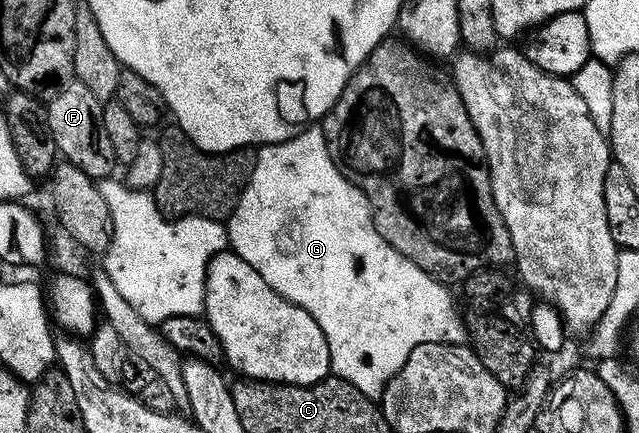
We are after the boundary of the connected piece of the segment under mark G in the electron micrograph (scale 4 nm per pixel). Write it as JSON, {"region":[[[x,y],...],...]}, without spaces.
{"region":[[[309,125],[307,128],[301,129],[300,133],[290,140],[275,142],[257,149],[255,155],[254,172],[241,195],[240,204],[234,208],[234,212],[226,223],[228,245],[231,253],[246,260],[246,264],[250,264],[250,268],[254,268],[254,272],[258,272],[258,276],[262,276],[262,280],[266,280],[266,284],[270,284],[270,288],[274,288],[274,292],[278,292],[278,296],[290,300],[295,306],[310,312],[310,316],[314,316],[318,328],[322,328],[322,336],[326,336],[326,344],[330,348],[331,373],[335,377],[355,384],[380,381],[383,383],[386,376],[400,371],[402,364],[408,359],[410,352],[414,352],[414,348],[418,348],[418,344],[427,342],[464,344],[469,341],[470,331],[465,319],[463,317],[460,319],[460,314],[456,311],[456,302],[452,299],[451,292],[448,291],[451,289],[445,283],[439,282],[437,278],[431,278],[426,272],[422,272],[422,268],[418,268],[418,264],[406,260],[406,256],[402,256],[402,252],[398,252],[390,244],[386,244],[386,240],[382,240],[382,236],[372,223],[372,209],[366,196],[350,179],[342,176],[342,172],[334,164],[334,160],[326,148],[324,131],[319,125]]]}

